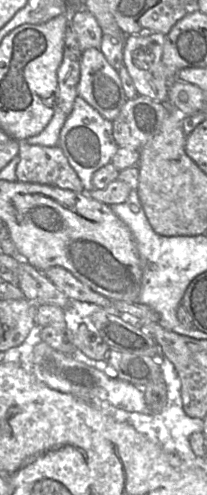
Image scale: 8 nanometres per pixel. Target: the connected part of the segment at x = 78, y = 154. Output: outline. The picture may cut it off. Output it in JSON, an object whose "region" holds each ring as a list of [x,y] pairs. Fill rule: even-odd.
{"region":[[[79,96],[76,97],[73,110],[68,116],[56,107],[47,126],[39,134],[31,136],[25,141],[31,145],[48,147],[58,145],[80,178],[86,193],[93,190],[93,174],[110,163],[119,148],[113,136],[112,122],[101,116],[97,110]]]}

